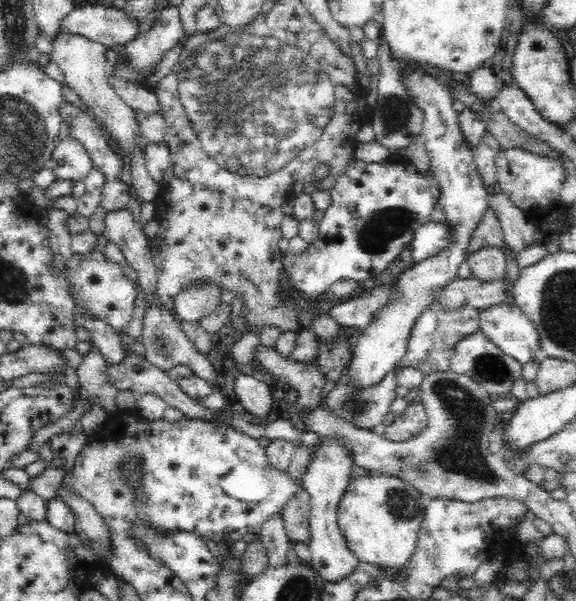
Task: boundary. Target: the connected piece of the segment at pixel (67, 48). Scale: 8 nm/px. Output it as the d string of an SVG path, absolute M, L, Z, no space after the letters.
M59 33L52 38L51 61L56 62L65 75L67 86L73 89L83 102L95 114L97 122L109 132L111 140L119 144L122 150L121 158L132 160L137 151L143 151L147 146L141 132L140 122L135 119L135 111L116 93L109 83L109 72L105 69L105 52L108 47L84 36L69 33Z

